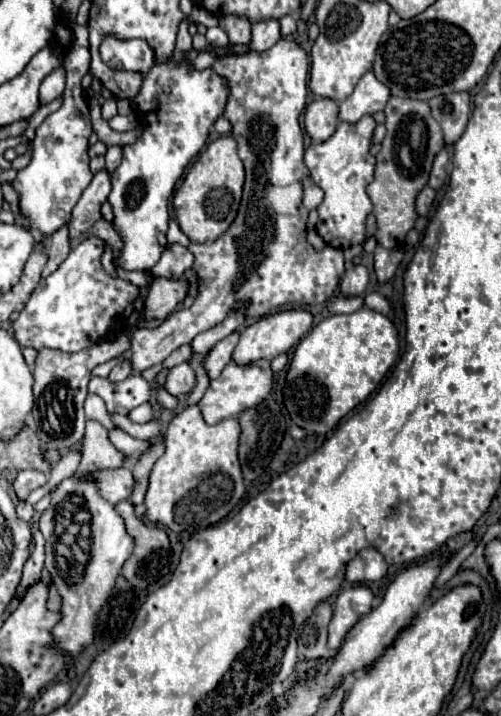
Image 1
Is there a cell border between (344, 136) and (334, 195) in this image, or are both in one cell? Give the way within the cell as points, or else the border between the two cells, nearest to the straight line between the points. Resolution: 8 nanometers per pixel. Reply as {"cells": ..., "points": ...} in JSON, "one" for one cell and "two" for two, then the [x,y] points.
{"cells":"one","points":[[323,171]]}

